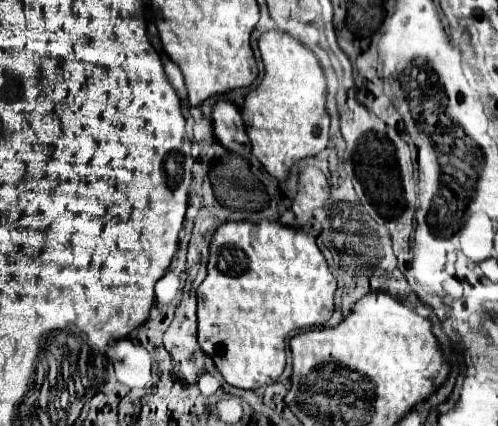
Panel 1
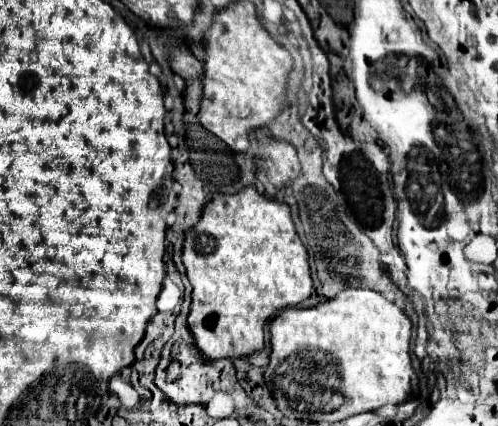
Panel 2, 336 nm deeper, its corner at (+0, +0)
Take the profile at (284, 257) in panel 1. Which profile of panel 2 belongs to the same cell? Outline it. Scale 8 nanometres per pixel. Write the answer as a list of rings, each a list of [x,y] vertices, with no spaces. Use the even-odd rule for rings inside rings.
[[[243,187],[233,195],[215,193],[211,203],[203,207],[201,219],[185,231],[181,259],[187,269],[187,279],[193,287],[187,325],[197,349],[207,359],[243,357],[261,351],[265,321],[279,309],[299,305],[311,297],[313,281],[309,257],[295,231],[289,205],[261,195],[255,187]]]

